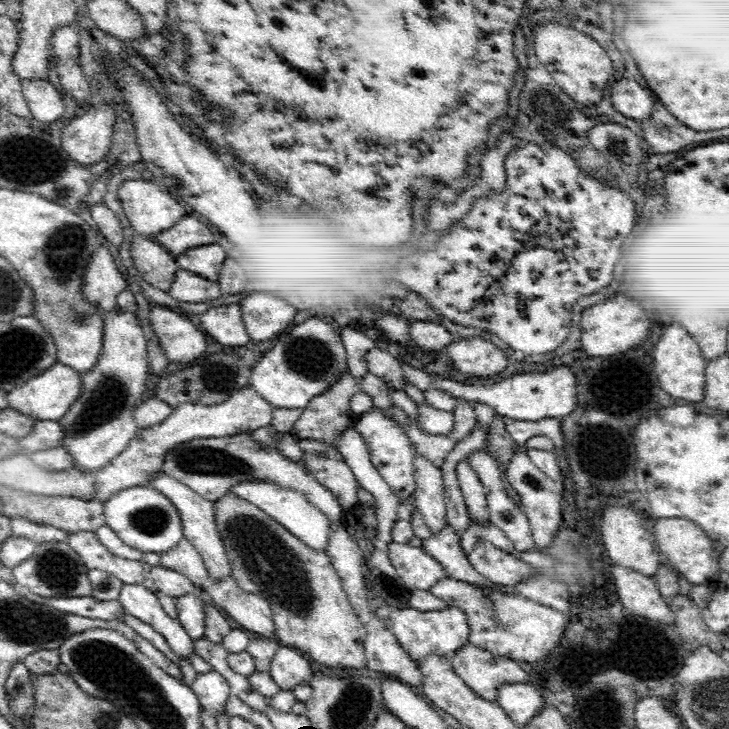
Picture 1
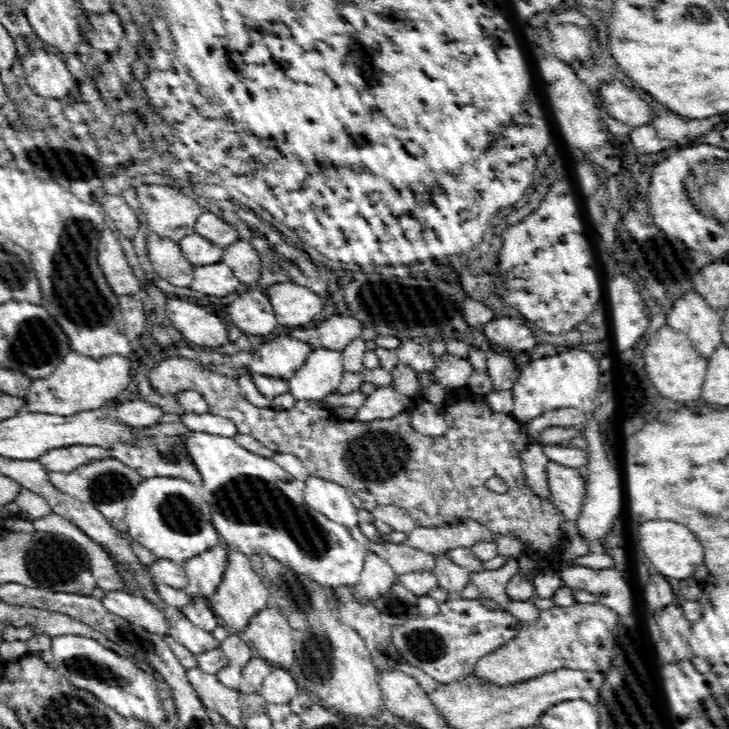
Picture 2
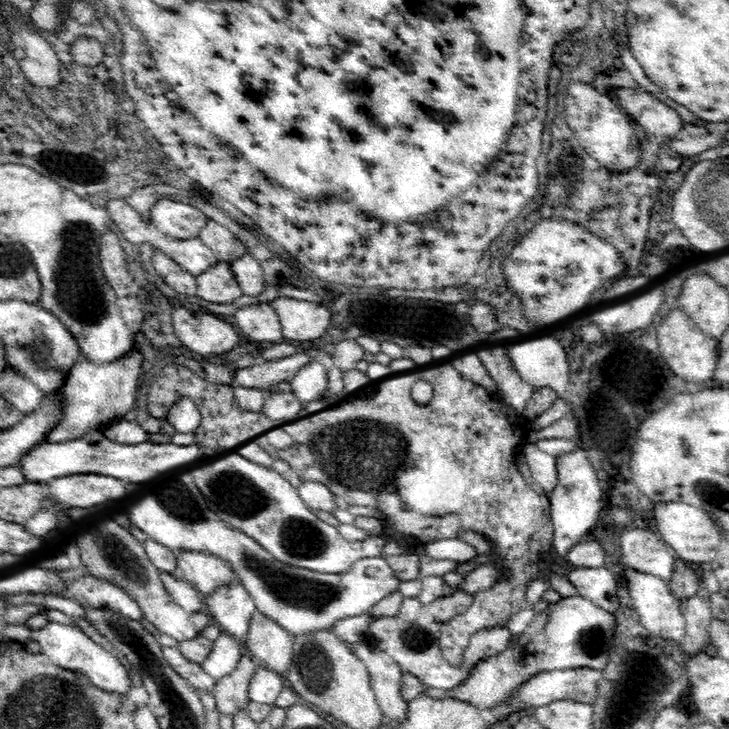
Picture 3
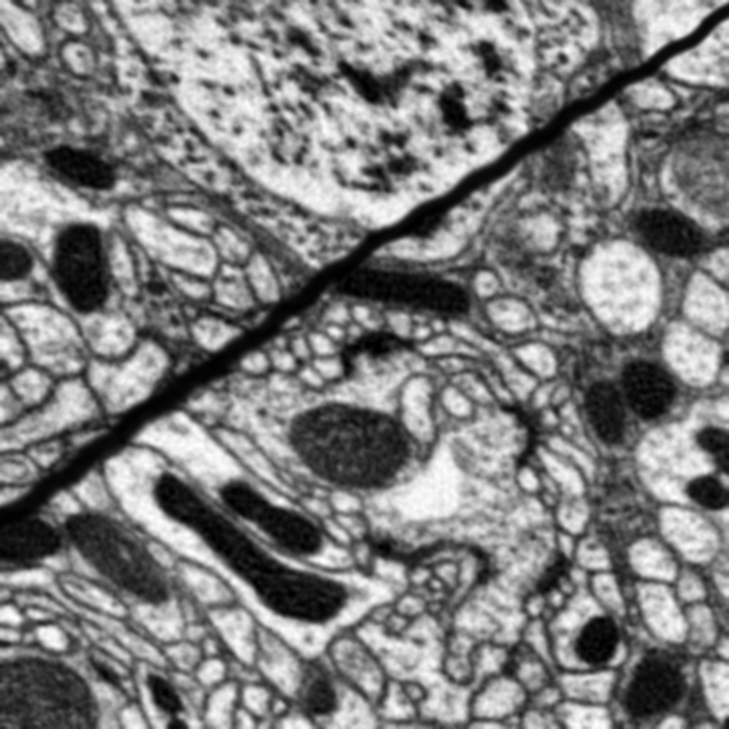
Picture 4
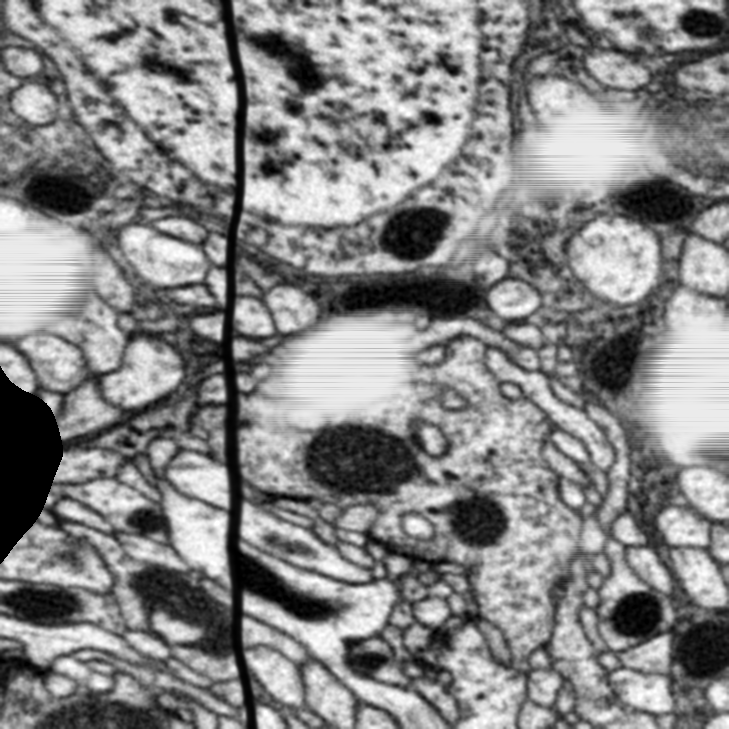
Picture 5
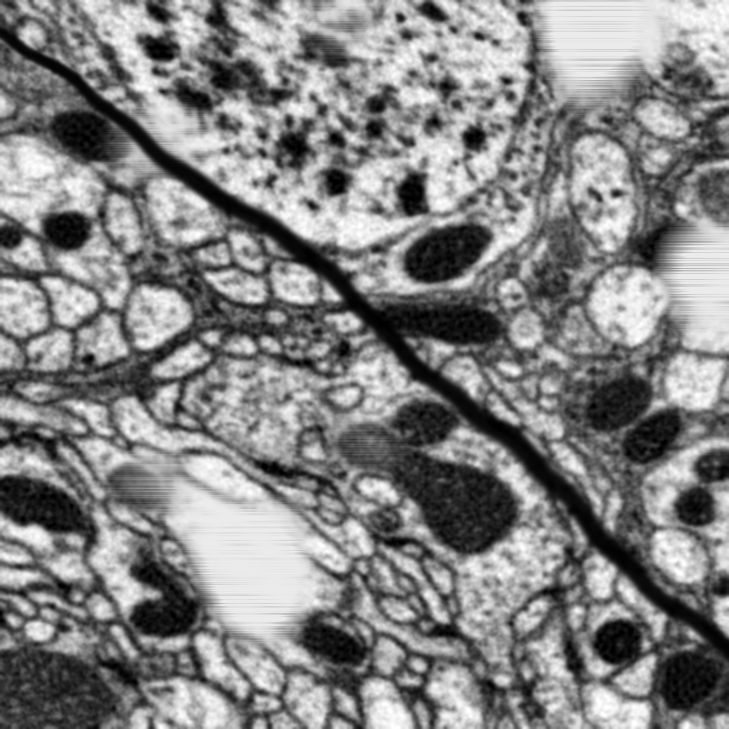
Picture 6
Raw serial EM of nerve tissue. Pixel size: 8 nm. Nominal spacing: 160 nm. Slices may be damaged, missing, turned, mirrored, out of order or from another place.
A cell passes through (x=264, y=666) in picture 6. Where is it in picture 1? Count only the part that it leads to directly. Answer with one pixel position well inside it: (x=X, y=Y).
(x=199, y=520)

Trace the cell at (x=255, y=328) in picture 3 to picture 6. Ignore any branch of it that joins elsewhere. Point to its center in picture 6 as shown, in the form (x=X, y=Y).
(x=298, y=283)

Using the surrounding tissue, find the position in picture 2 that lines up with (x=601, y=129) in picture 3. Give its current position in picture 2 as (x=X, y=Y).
(x=574, y=122)

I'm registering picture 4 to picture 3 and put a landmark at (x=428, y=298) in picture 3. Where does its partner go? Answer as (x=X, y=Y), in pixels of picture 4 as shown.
(x=411, y=268)

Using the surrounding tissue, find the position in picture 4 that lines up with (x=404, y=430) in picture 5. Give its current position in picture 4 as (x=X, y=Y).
(x=399, y=424)

